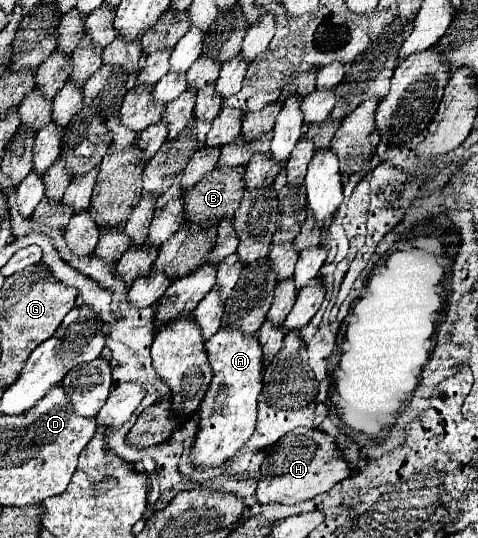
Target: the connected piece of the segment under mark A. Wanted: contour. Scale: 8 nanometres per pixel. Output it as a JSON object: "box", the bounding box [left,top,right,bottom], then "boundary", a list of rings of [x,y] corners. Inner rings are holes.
{"box":[191,327,263,469],"boundary":[[[221,327],[205,347],[213,367],[213,381],[199,407],[199,433],[191,453],[191,461],[197,469],[225,463],[249,441],[255,431],[257,401],[263,389],[263,351],[255,333],[245,335],[243,329]]]}

